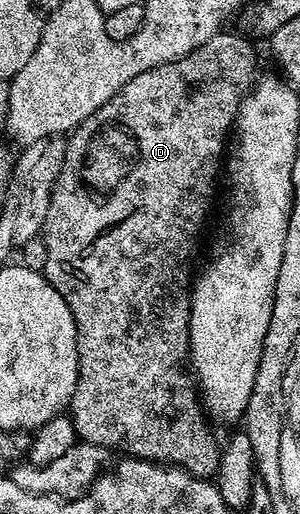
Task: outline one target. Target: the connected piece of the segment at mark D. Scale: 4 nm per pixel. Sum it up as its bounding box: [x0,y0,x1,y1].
[42,31,257,478]

